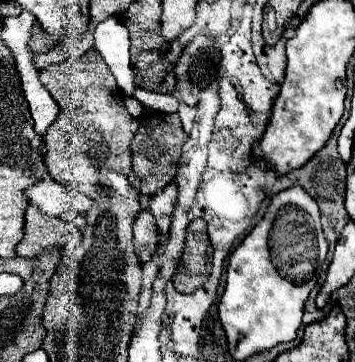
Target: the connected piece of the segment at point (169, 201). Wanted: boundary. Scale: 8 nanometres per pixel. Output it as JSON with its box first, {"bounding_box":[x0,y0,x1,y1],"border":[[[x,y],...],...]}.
{"bounding_box":[146,183,178,241],"border":[[[176,183],[166,185],[160,193],[154,193],[148,199],[148,207],[146,209],[150,213],[154,213],[154,217],[158,221],[160,241],[164,241],[164,235],[168,233],[168,227],[170,227],[170,221],[172,221],[172,211],[174,211],[176,203],[178,203],[178,187],[176,187]]]}

